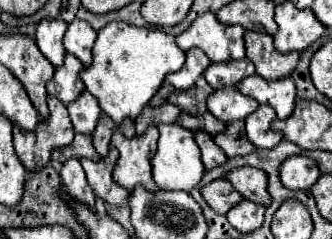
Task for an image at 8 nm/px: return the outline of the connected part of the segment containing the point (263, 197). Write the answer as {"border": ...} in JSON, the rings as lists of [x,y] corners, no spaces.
{"border":[[[239,167],[227,173],[227,179],[233,187],[249,201],[257,201],[259,205],[269,207],[269,191],[267,191],[267,173],[255,167]]]}

